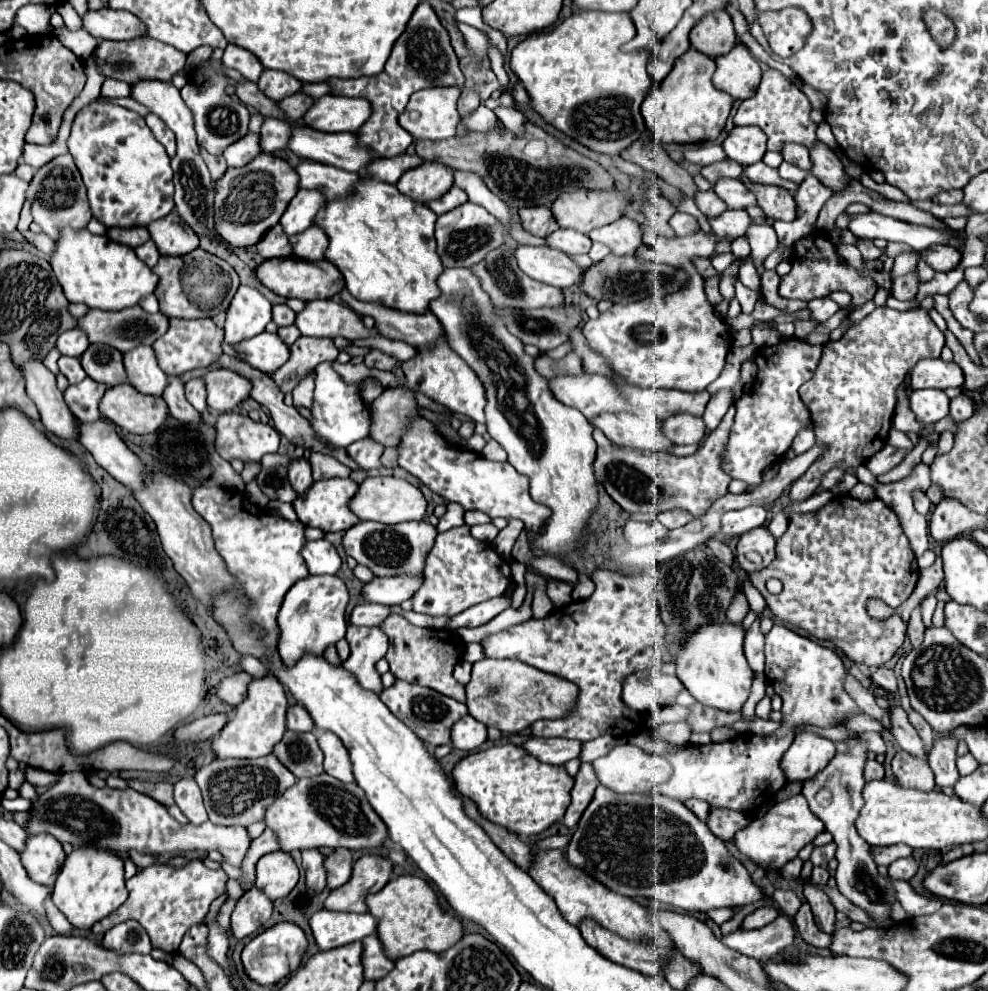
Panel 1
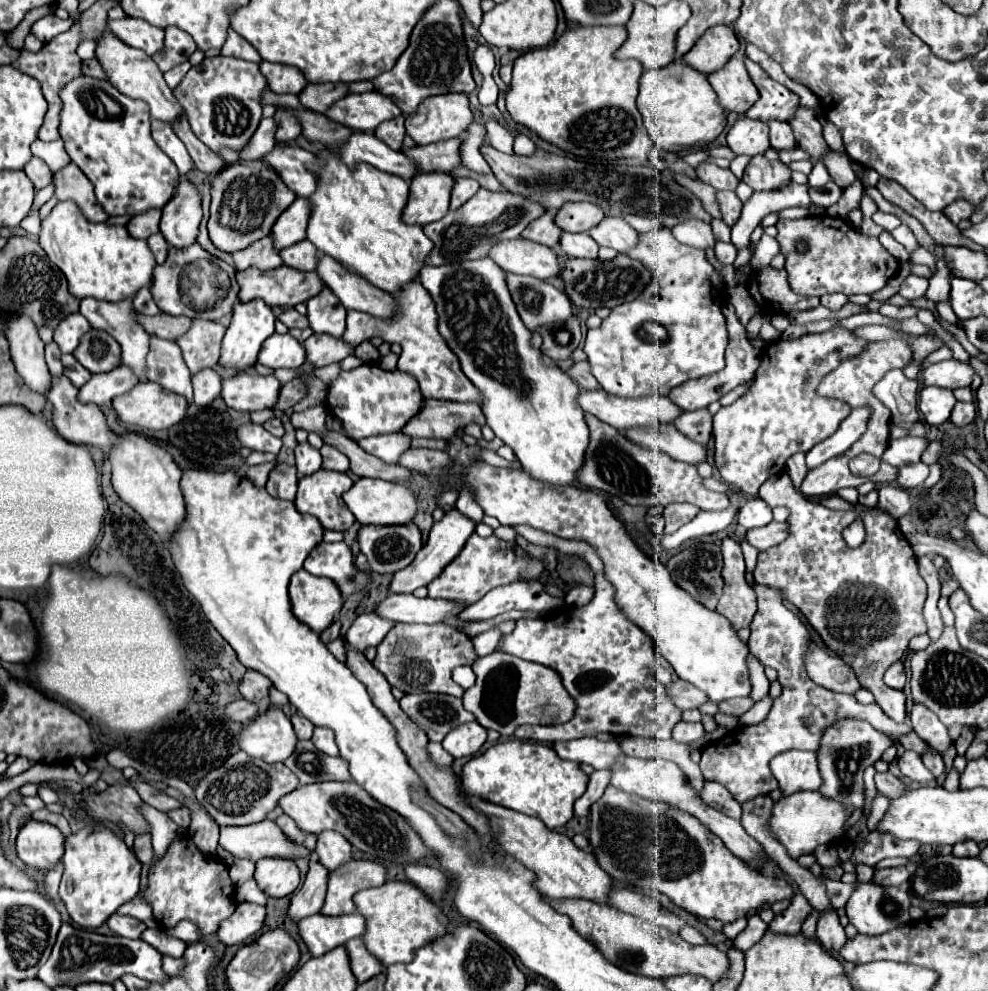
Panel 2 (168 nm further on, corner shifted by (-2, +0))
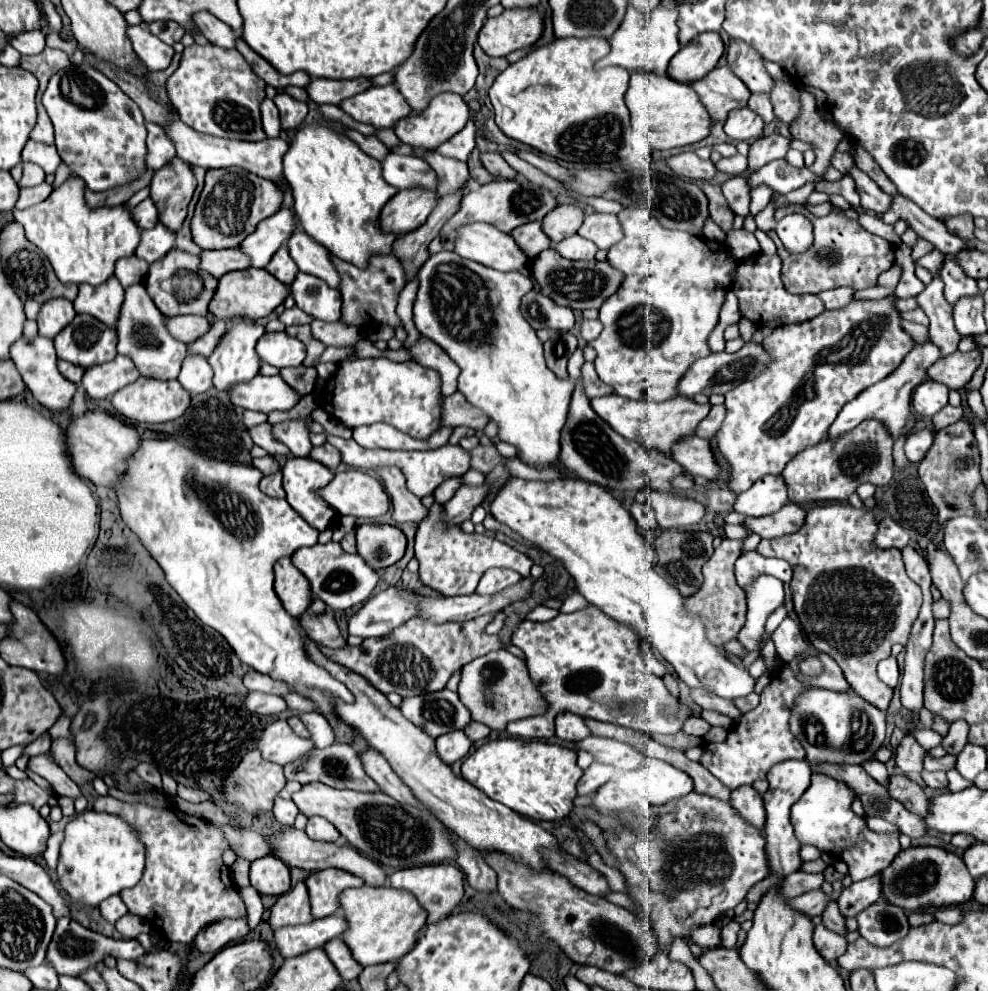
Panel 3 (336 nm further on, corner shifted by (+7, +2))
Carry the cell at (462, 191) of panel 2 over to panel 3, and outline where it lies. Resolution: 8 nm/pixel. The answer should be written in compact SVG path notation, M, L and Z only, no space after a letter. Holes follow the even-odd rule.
M425 150L423 158L437 172L437 176L441 180L439 196L443 196L447 192L455 192L455 188L461 188L461 184L469 178L467 162L463 162L463 160L441 156L435 150Z

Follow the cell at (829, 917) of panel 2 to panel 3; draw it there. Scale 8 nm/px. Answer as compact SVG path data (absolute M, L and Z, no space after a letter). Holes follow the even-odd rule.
M815 926L815 934L813 934L813 942L815 942L815 948L817 952L827 960L827 962L833 962L837 960L845 948L847 948L847 940L841 938L841 936L835 936L831 930L827 930L825 926Z

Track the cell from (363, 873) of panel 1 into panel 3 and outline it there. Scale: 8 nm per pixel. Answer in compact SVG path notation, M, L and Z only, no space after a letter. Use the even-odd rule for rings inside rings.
M327 868L327 870L313 872L305 880L305 886L307 886L307 892L309 892L313 918L325 918L325 916L337 914L341 910L339 902L337 902L337 896L345 888L363 886L363 880L345 872L345 870Z

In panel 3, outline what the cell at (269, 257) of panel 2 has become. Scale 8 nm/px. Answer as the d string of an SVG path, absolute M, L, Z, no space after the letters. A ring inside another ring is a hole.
M229 248L229 250L203 250L201 252L201 264L199 270L209 272L213 278L221 278L227 272L233 270L245 270L249 268L247 256L239 252L239 248Z

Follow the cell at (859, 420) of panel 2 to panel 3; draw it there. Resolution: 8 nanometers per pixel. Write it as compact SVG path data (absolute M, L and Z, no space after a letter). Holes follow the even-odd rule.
M925 342L925 344L917 344L903 360L903 364L891 374L887 376L887 380L881 380L877 384L873 384L871 388L863 390L857 398L853 398L847 406L843 406L843 410L839 412L837 420L831 424L829 428L829 438L837 438L843 432L849 432L851 428L855 428L857 424L861 424L867 418L877 418L883 424L887 424L889 432L893 434L893 438L897 438L905 426L907 416L911 414L911 394L913 390L927 380L927 368L939 360L939 348L933 342Z

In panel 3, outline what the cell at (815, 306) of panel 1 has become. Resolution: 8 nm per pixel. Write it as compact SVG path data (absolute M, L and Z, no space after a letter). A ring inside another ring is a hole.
M843 286L843 288L833 288L831 292L821 292L819 298L823 300L827 310L837 310L837 308L845 308L851 300L853 300L855 290L851 286Z

